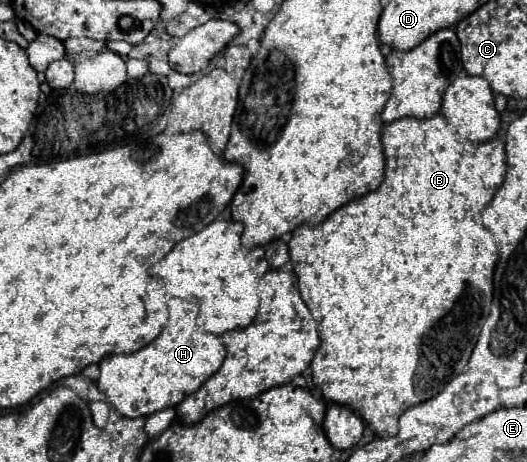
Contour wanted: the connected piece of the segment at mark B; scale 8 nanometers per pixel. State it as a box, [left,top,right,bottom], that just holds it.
[289,112,507,434]

